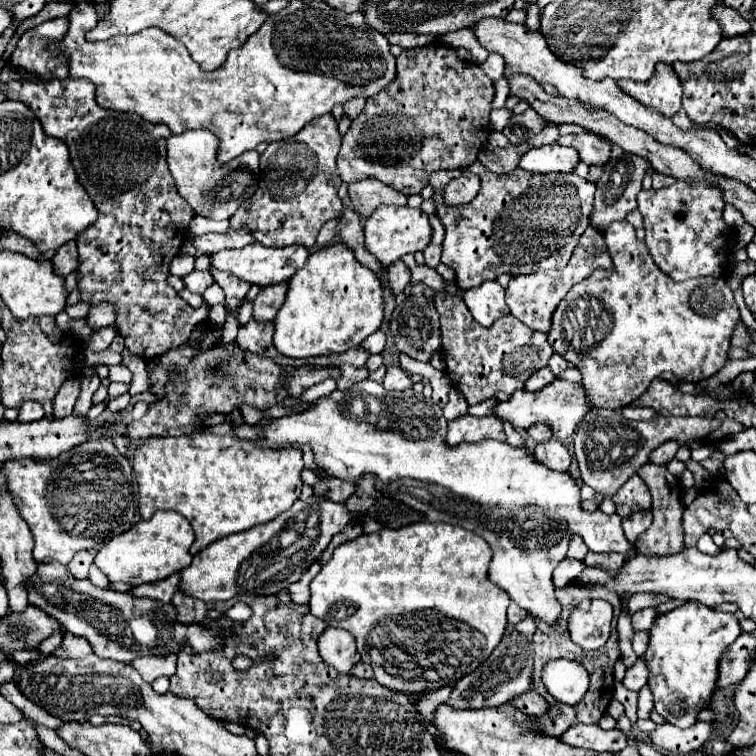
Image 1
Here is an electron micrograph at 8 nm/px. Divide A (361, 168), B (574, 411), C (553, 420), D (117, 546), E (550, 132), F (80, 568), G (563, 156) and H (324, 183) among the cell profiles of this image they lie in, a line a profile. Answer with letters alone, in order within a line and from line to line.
A
B C
D
E
F
G
H

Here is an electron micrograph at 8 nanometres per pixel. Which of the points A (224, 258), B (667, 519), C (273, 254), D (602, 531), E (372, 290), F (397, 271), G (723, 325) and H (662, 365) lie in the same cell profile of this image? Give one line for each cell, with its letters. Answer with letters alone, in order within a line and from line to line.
A C
B
D
E
F
G H

